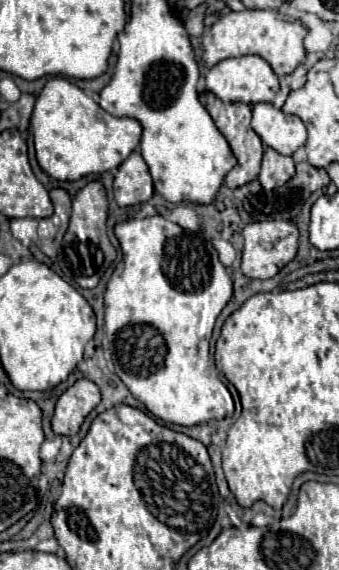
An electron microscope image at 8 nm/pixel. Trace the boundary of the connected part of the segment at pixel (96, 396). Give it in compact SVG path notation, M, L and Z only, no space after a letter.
M78 379L68 387L58 403L52 417L52 429L56 435L76 435L86 415L100 403L100 389L88 379Z

